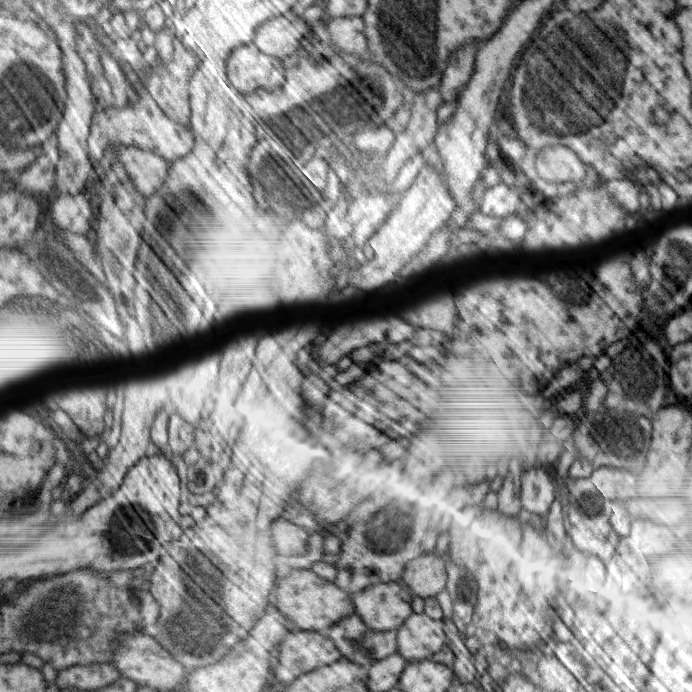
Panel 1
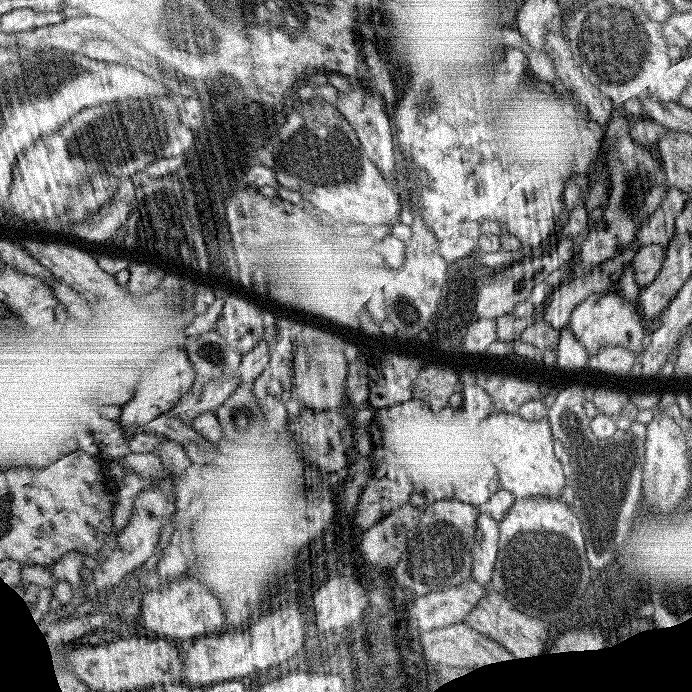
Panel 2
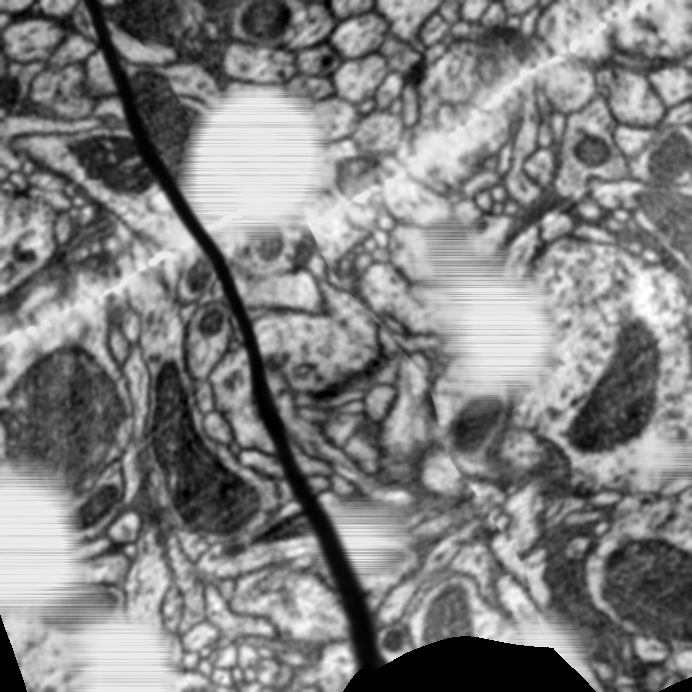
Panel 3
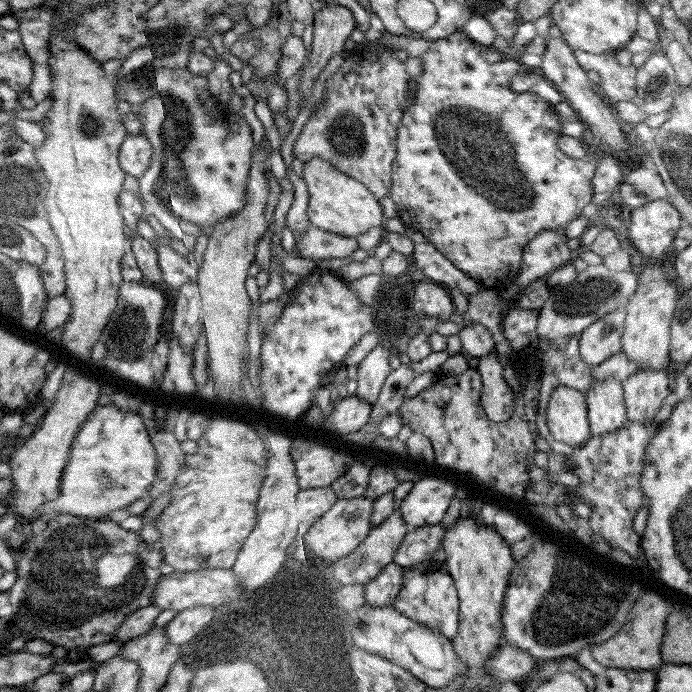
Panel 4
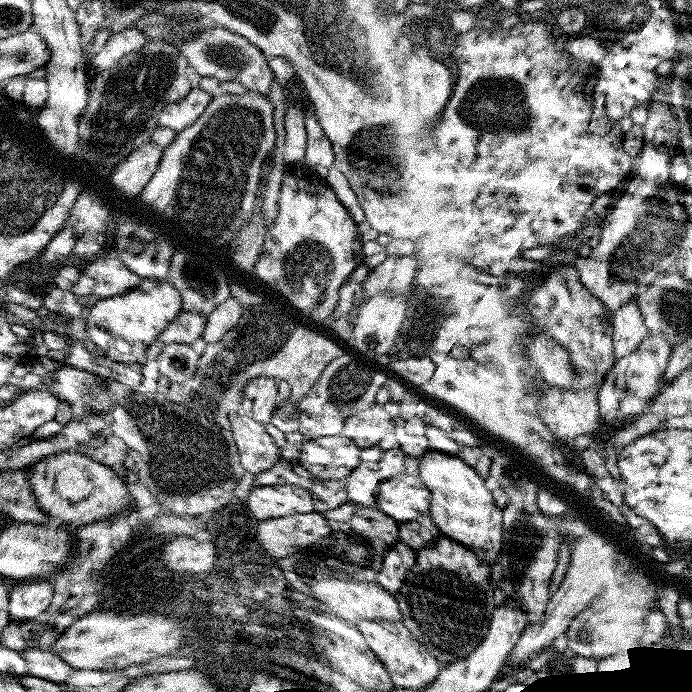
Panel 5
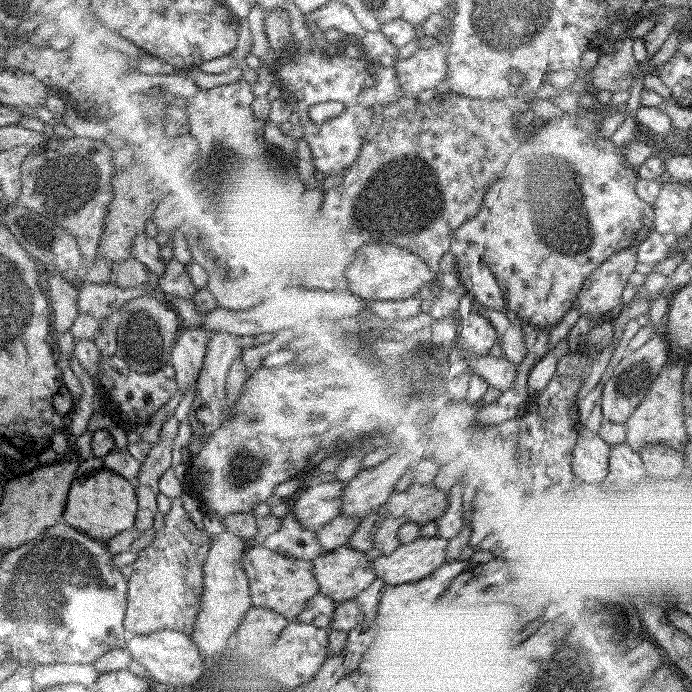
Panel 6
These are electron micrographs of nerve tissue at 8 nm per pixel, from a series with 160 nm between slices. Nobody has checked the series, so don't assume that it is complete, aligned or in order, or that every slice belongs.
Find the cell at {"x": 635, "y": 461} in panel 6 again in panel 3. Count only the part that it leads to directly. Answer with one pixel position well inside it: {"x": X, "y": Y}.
{"x": 628, "y": 95}

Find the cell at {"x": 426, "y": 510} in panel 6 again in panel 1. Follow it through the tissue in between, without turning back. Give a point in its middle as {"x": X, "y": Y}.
{"x": 427, "y": 576}

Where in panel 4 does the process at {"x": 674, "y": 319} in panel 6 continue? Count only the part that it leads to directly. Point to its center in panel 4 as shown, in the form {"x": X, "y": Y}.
{"x": 654, "y": 223}

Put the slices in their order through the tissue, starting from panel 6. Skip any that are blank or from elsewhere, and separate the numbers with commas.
6, 4, 1, 3, 5, 2

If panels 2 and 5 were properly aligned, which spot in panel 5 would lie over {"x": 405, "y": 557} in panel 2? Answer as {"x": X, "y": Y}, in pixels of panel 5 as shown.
{"x": 289, "y": 556}

